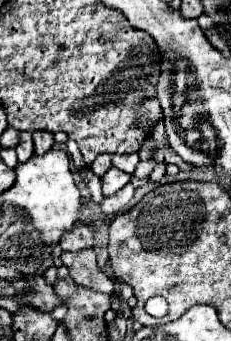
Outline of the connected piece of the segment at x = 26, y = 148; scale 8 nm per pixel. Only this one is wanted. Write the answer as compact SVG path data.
M22 133L22 143L16 147L18 153L18 161L26 163L28 157L34 155L34 145L32 145L32 135L30 133Z

